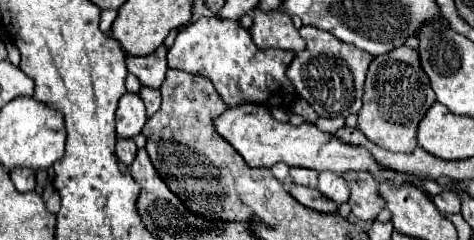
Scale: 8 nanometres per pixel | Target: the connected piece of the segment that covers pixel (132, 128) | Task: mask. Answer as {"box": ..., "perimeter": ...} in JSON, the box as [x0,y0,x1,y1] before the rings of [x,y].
{"box":[116,93,146,137],"perimeter":[[[134,93],[122,95],[116,109],[116,133],[118,137],[134,137],[146,123],[146,107]]]}

